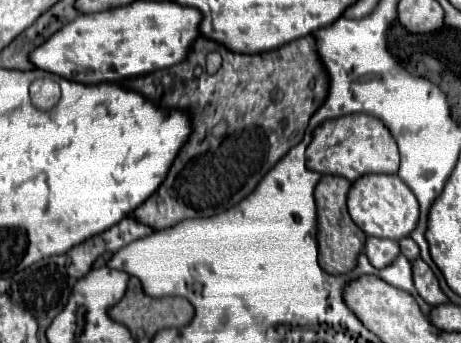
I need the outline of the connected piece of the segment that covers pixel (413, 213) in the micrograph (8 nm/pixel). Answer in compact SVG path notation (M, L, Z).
M365 174L351 184L347 194L347 208L351 220L367 234L377 238L401 240L411 234L419 220L419 202L415 194L399 180L397 174Z

